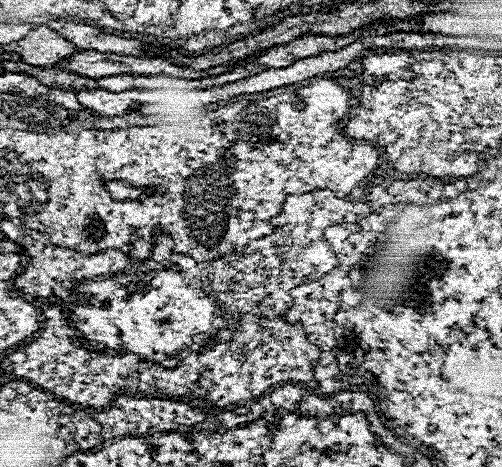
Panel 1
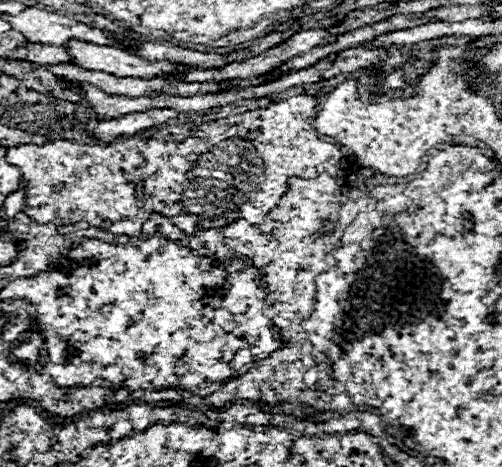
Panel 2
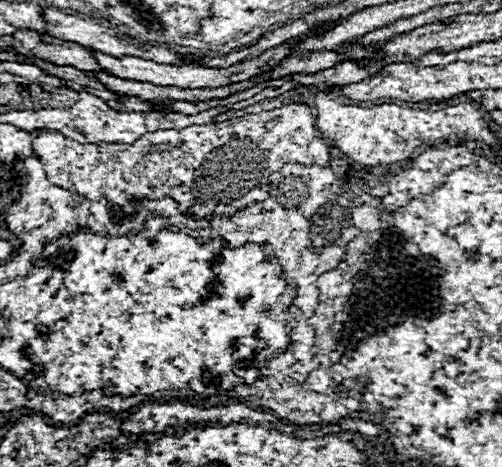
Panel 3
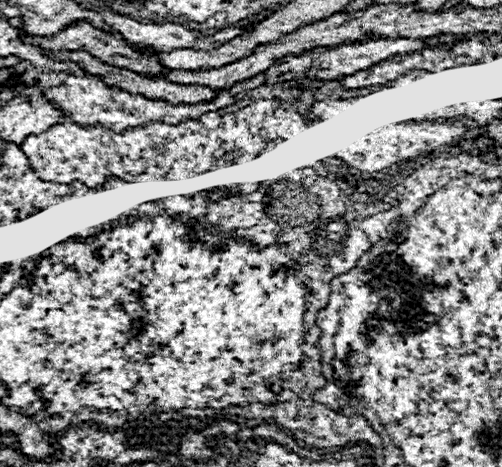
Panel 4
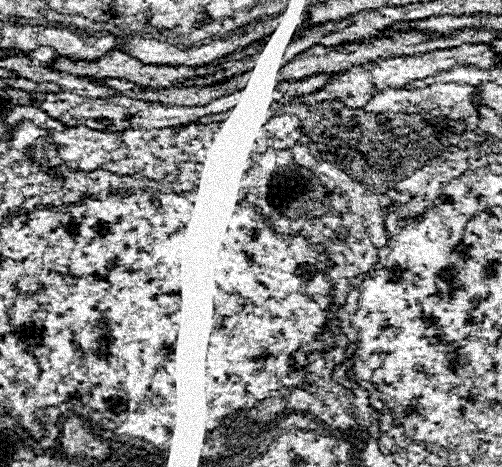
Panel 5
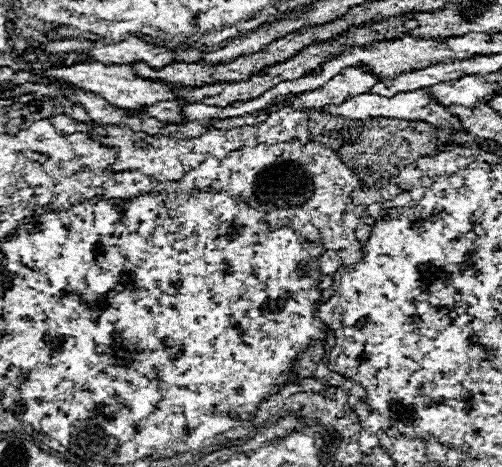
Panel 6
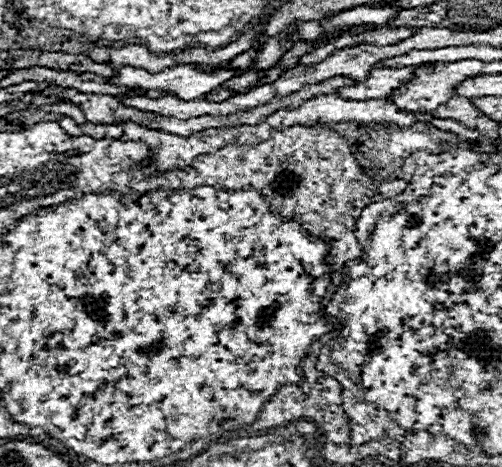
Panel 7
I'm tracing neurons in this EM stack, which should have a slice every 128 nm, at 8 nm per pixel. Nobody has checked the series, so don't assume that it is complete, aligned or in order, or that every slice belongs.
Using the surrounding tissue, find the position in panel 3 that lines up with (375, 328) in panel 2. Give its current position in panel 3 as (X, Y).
(376, 328)

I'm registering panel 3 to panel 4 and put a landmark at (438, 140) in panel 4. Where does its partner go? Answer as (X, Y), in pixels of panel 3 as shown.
(433, 130)

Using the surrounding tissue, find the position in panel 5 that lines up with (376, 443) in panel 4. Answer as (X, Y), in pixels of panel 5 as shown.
(383, 420)

